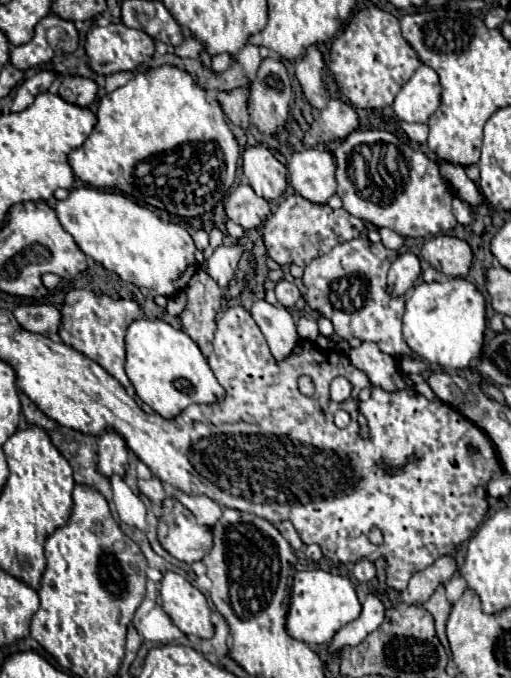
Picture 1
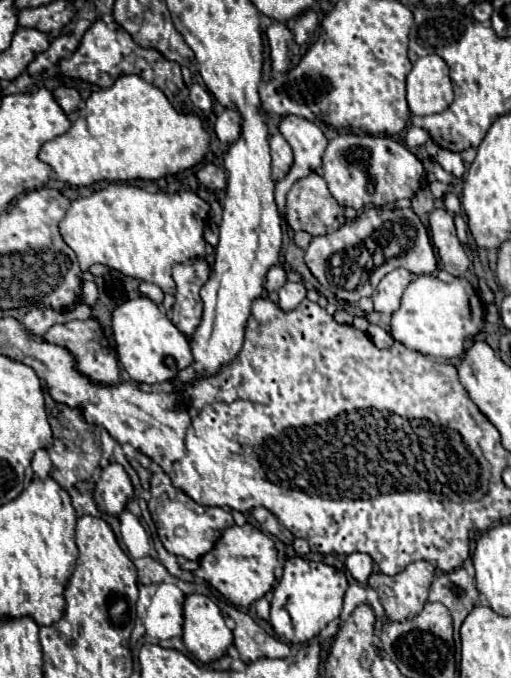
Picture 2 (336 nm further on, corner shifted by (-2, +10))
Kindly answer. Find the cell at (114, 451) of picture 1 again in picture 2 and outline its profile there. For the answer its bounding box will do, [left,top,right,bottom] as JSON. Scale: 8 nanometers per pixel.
[93,462,133,516]

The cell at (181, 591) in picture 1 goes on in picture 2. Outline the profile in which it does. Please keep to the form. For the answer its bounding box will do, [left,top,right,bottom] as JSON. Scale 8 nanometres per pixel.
[183,594,233,662]

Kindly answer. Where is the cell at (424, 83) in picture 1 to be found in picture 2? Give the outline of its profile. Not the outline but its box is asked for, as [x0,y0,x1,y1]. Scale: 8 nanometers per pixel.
[407,54,453,114]

